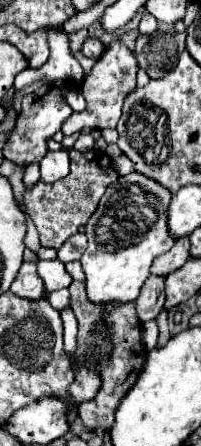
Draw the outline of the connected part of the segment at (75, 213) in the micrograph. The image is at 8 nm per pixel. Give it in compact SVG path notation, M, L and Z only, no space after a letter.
M70 149L70 173L64 179L56 183L38 181L30 191L24 193L24 205L40 233L42 247L58 249L70 235L76 235L96 211L106 187L114 181L116 171L112 169L110 177L110 157L106 153L96 149L78 153L76 149Z

